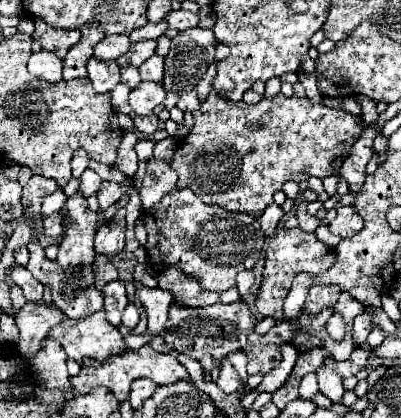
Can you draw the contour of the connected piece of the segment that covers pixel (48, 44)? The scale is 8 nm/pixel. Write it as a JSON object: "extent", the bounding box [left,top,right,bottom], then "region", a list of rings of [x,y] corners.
{"extent":[32,19,80,59],"region":[[[34,19],[32,39],[38,41],[44,51],[50,51],[50,53],[58,55],[60,59],[64,59],[66,53],[68,53],[68,49],[78,43],[78,39],[80,39],[80,29],[64,31],[64,29],[56,29],[56,27],[48,25],[46,21]]]}

